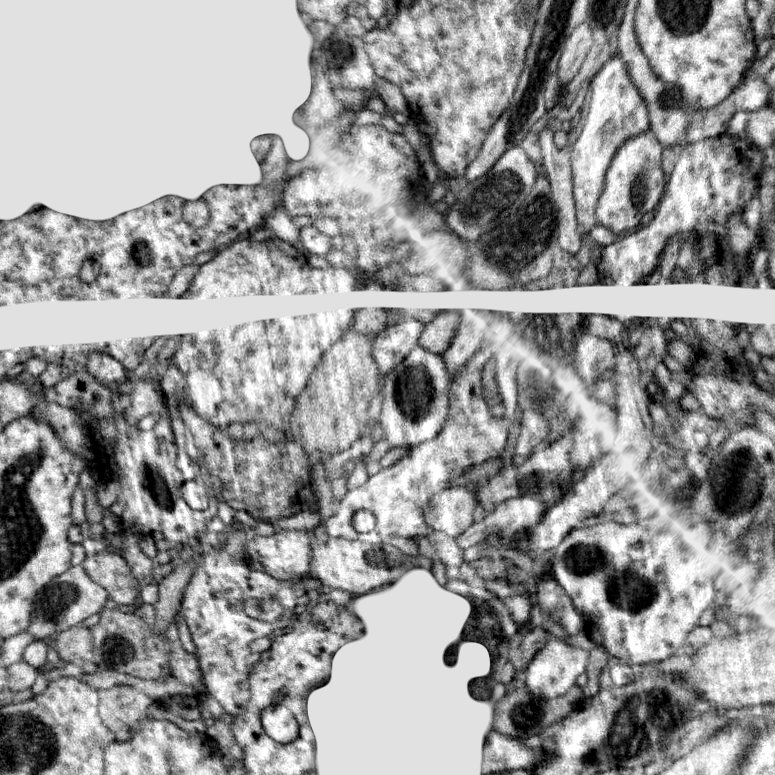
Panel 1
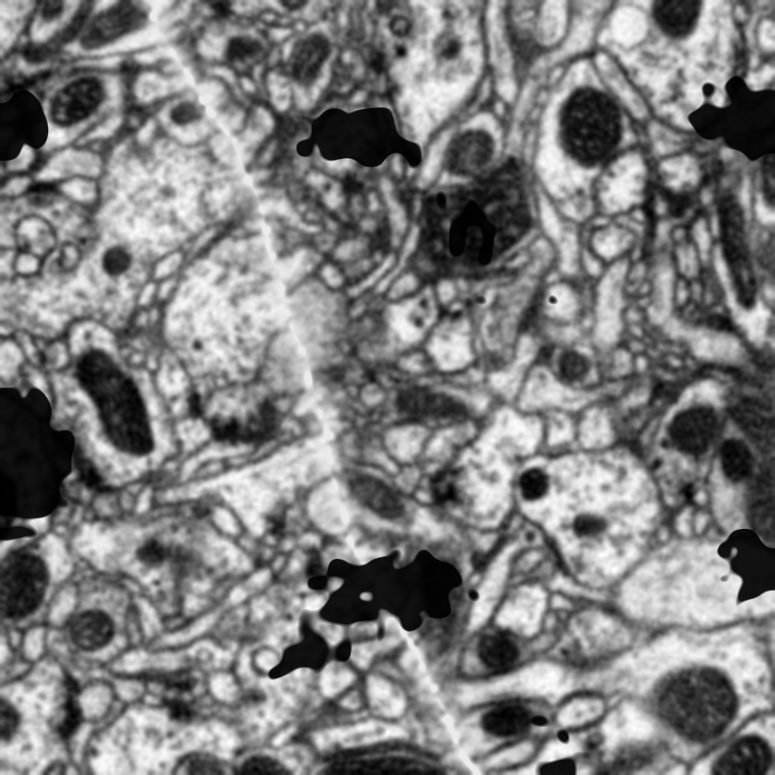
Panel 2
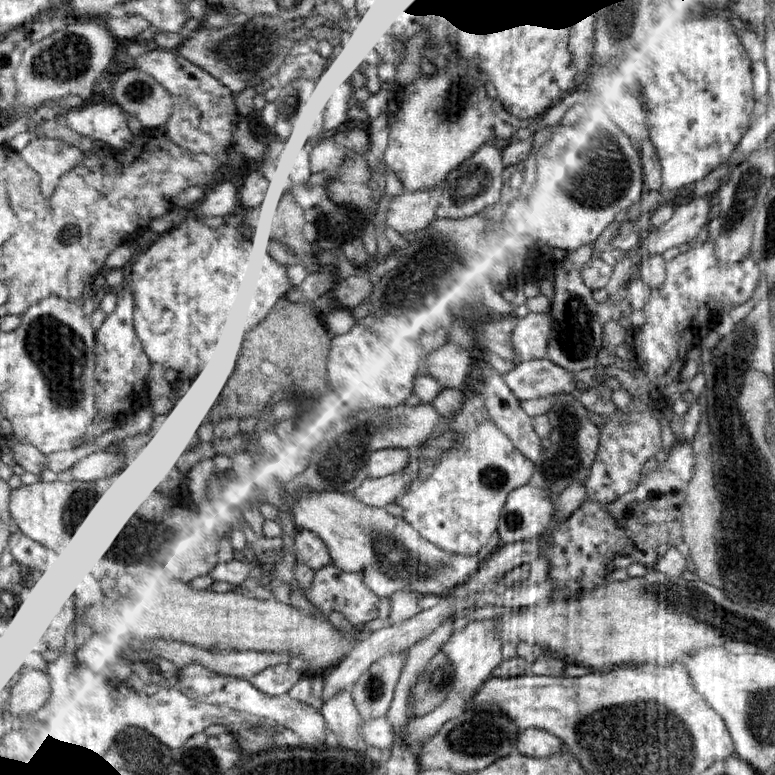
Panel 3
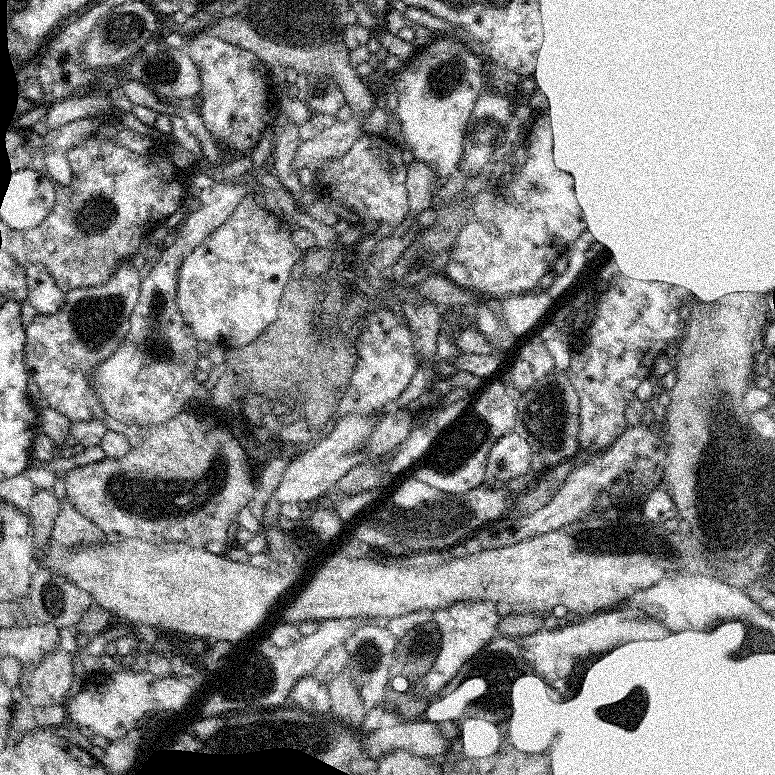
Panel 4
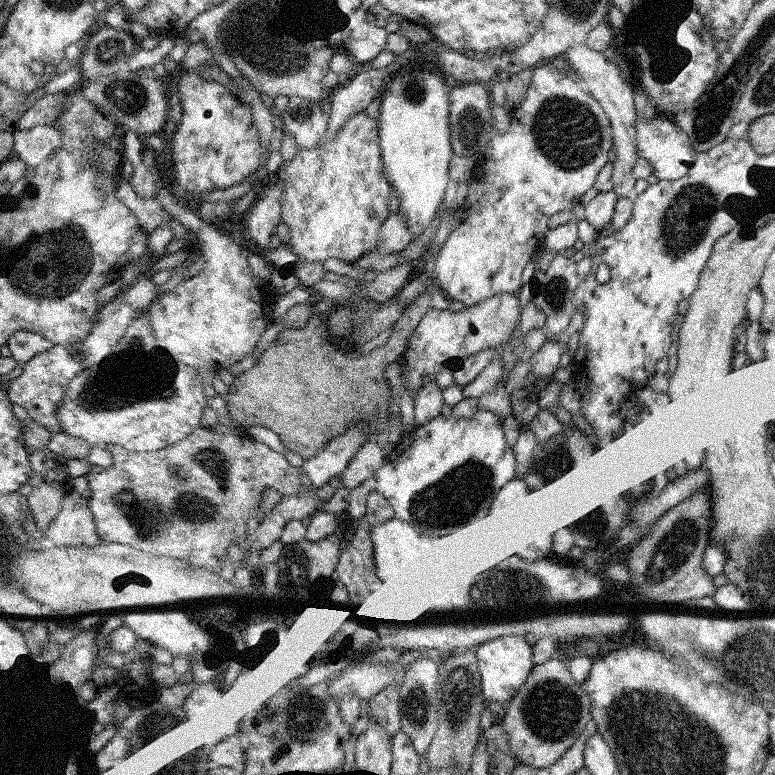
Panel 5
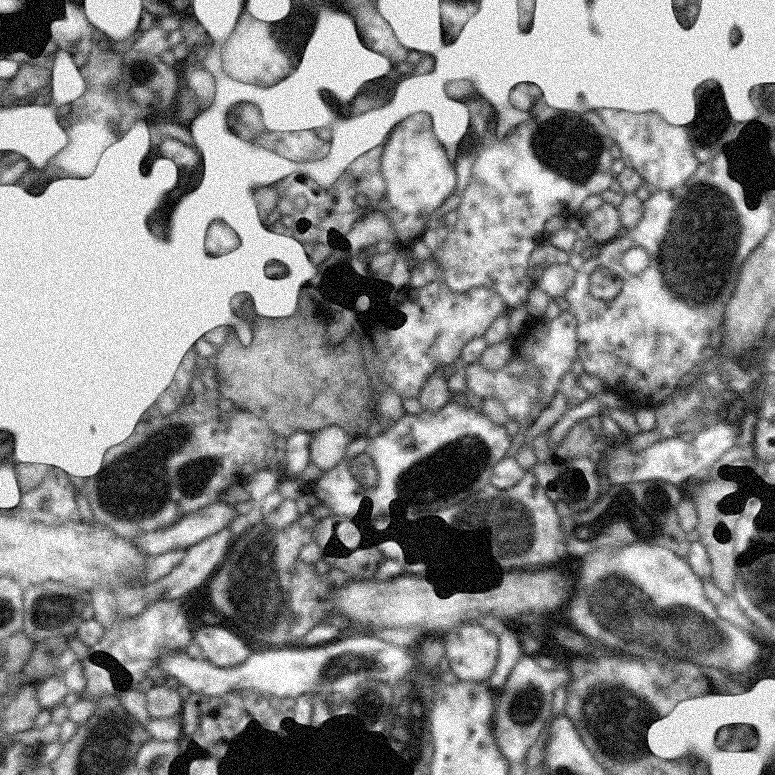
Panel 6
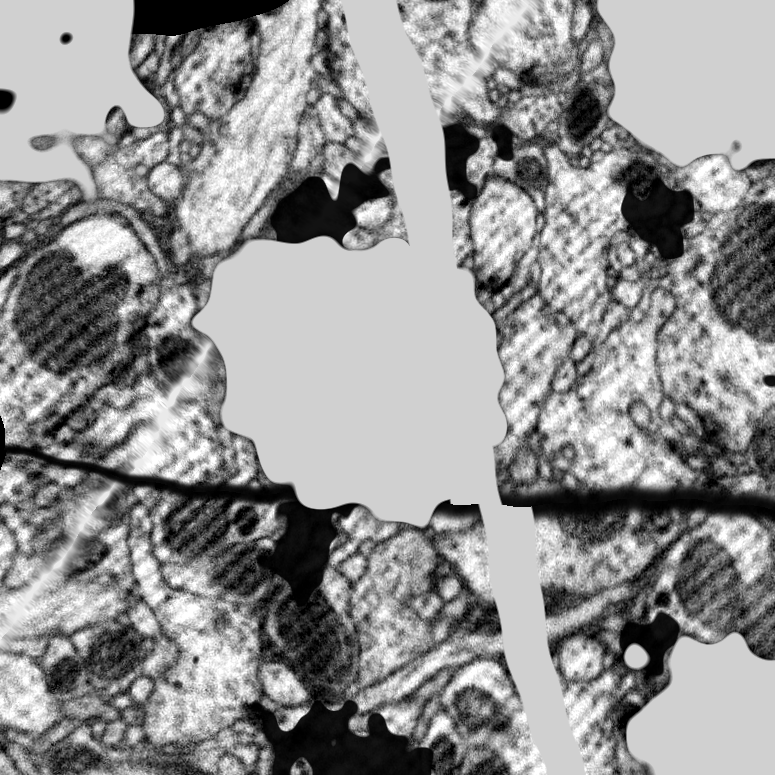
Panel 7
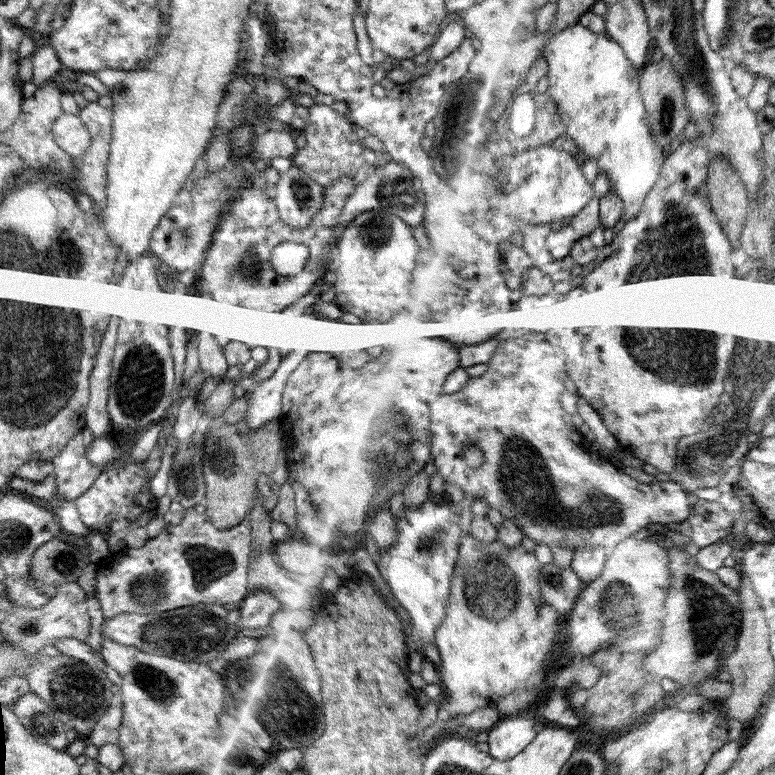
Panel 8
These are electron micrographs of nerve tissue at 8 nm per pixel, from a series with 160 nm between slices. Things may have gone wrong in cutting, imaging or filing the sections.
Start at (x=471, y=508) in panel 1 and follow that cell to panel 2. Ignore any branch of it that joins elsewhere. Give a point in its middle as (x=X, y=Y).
(x=406, y=441)

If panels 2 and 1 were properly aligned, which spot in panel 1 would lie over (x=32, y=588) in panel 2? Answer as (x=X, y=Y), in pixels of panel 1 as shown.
(x=51, y=611)

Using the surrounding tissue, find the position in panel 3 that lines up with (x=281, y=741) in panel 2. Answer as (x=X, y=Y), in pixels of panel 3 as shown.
(x=233, y=730)

